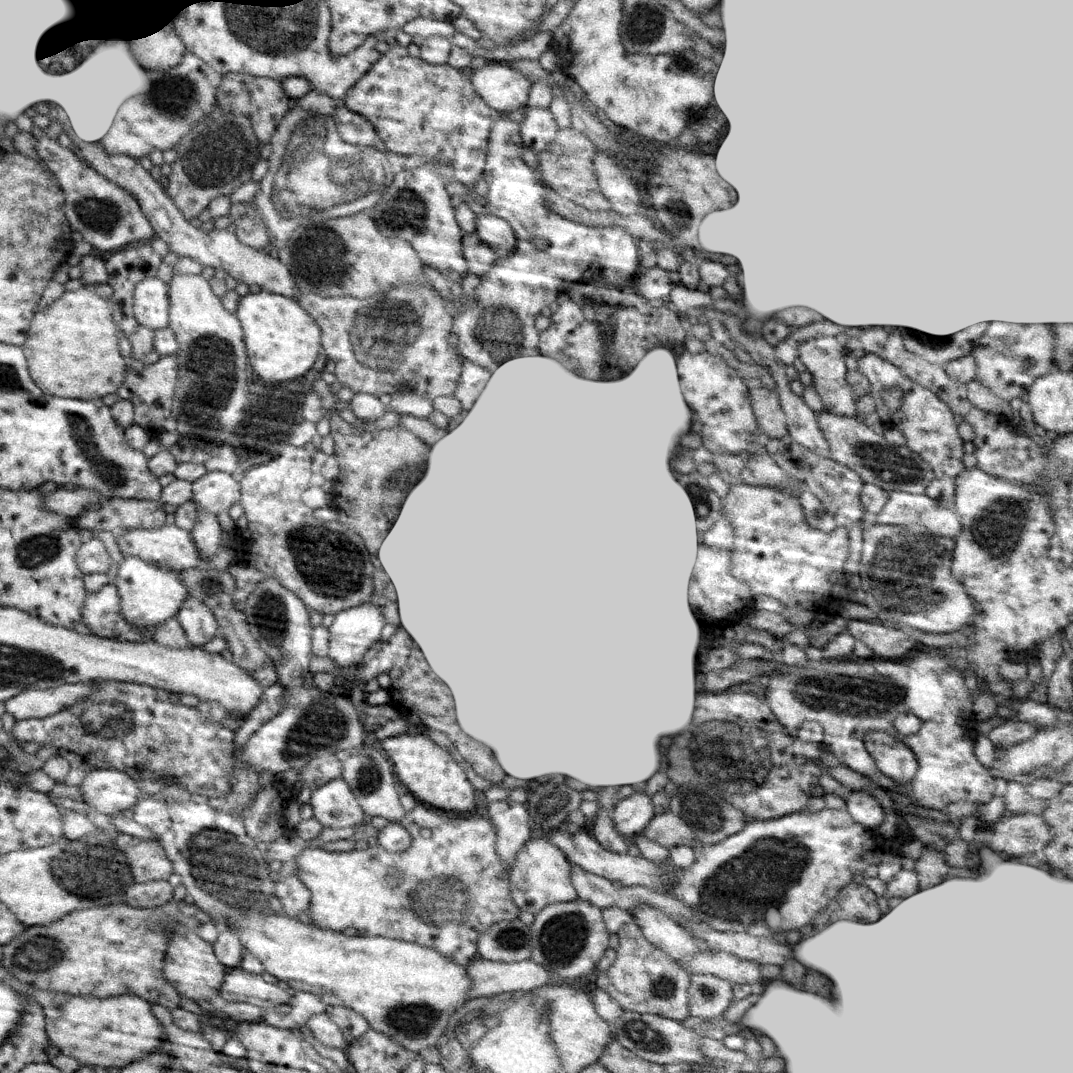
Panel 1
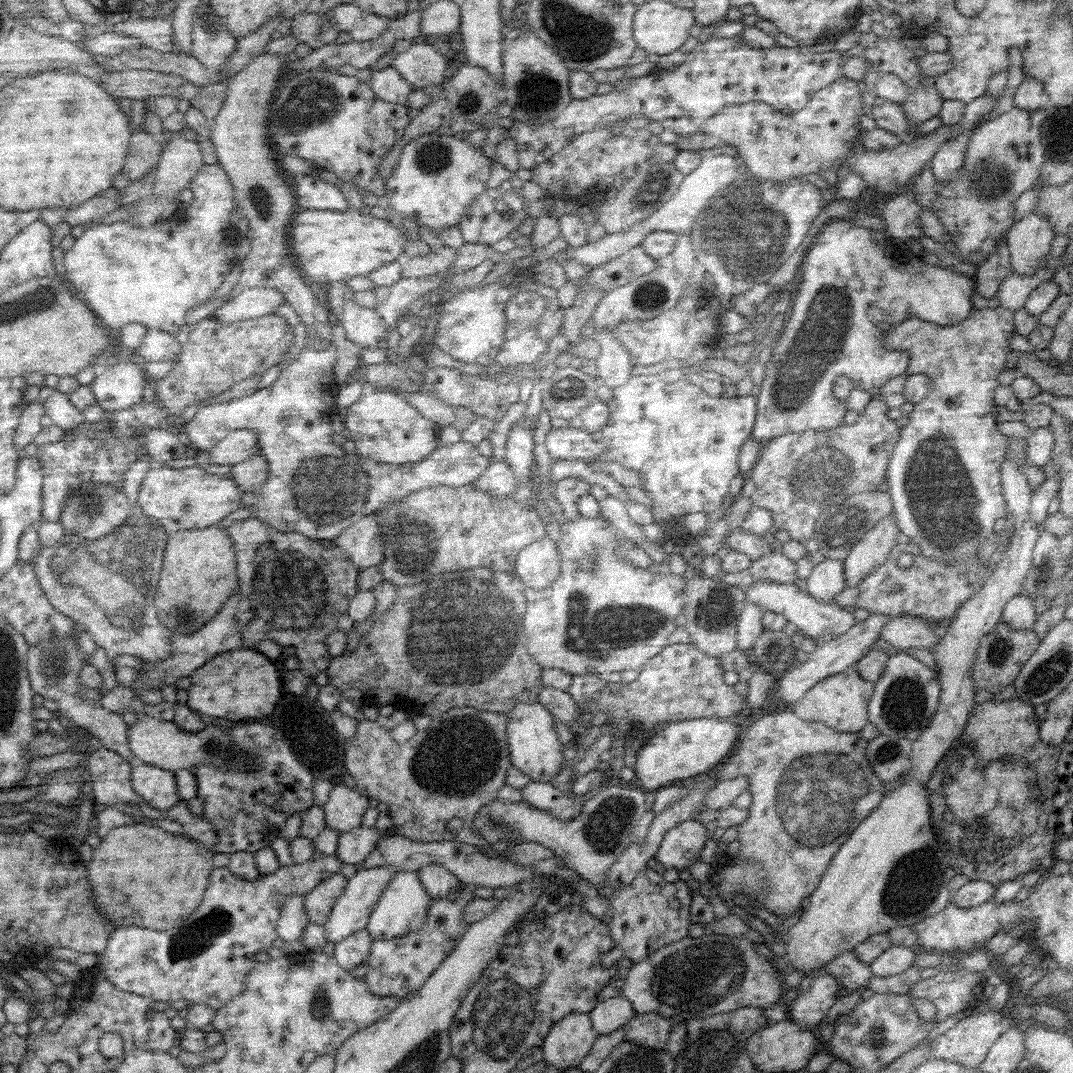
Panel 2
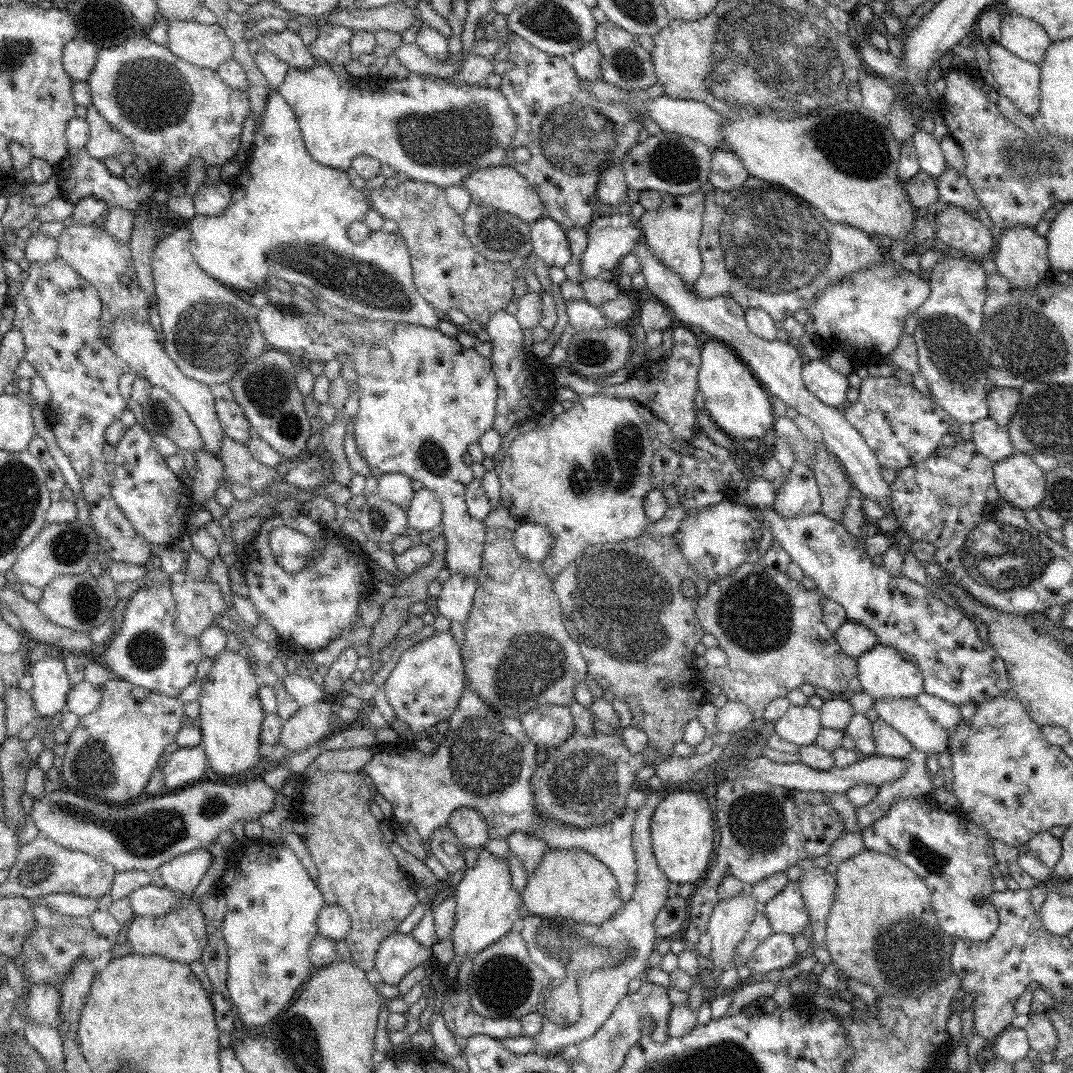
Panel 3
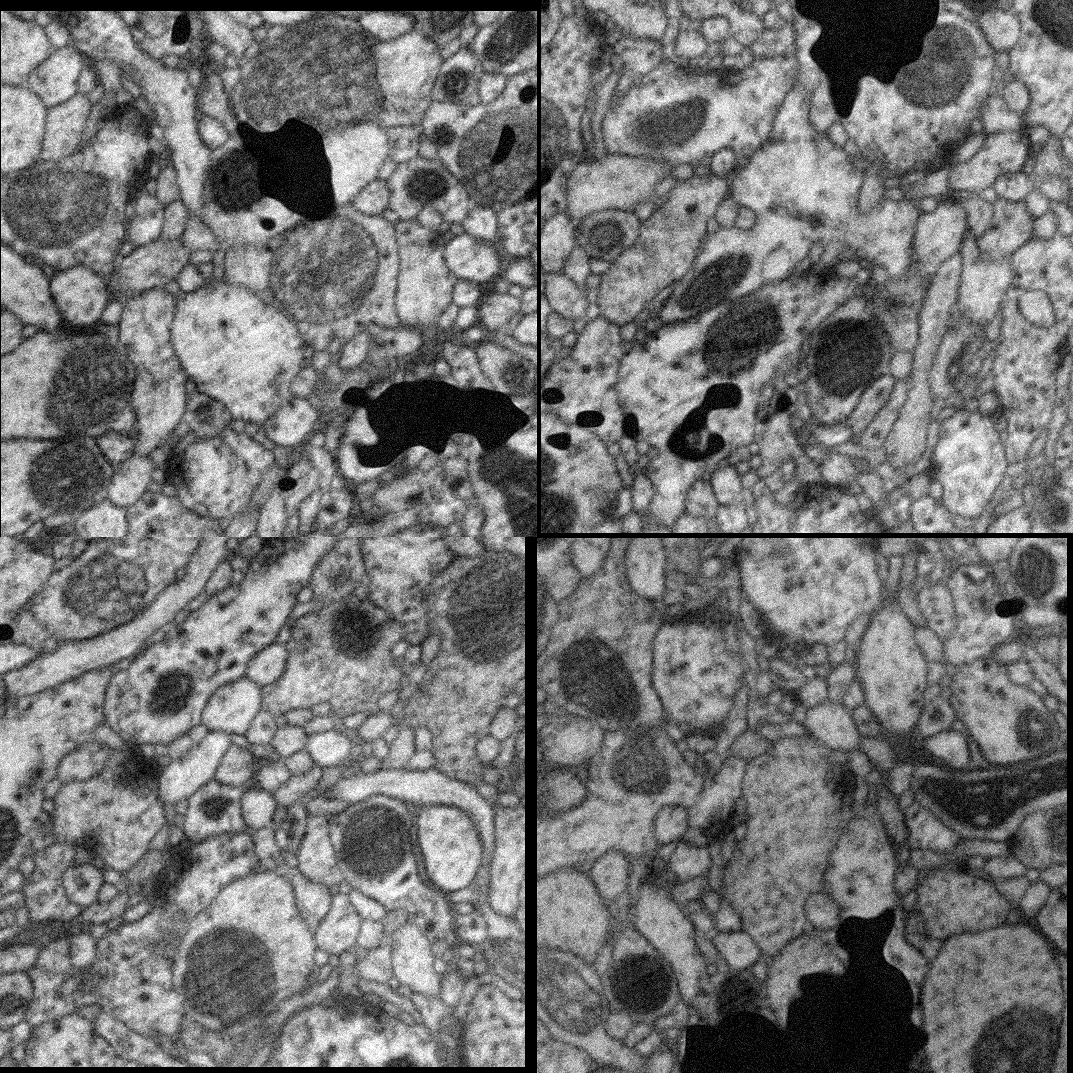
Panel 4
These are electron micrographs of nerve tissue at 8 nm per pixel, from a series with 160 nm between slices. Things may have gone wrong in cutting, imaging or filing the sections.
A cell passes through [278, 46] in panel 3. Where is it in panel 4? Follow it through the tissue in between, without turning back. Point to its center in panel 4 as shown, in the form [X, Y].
[773, 43]

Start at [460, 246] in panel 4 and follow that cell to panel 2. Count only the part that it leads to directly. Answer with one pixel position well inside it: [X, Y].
[822, 621]

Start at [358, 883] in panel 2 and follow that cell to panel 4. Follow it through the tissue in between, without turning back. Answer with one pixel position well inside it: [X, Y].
[186, 775]

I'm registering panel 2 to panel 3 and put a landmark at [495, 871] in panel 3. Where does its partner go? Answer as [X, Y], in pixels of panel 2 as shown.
[203, 498]

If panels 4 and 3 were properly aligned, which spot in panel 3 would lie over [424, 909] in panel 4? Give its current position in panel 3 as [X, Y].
[708, 899]

